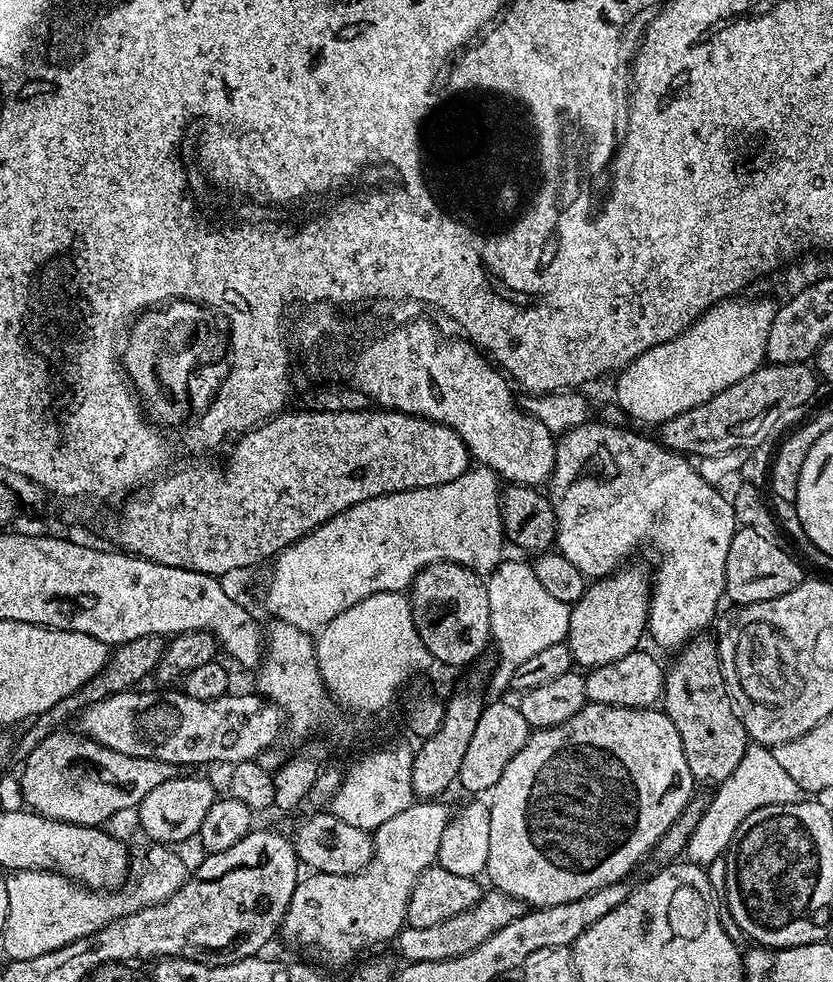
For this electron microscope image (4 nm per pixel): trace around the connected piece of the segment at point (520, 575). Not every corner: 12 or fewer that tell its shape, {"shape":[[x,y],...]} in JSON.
{"shape":[[501,561],[486,580],[500,662],[491,697],[524,662],[563,643],[571,607],[529,563]]}

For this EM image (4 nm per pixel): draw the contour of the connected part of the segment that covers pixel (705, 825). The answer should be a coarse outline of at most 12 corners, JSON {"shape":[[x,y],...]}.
{"shape":[[749,743],[713,791],[686,856],[707,866],[766,803],[771,751]]}

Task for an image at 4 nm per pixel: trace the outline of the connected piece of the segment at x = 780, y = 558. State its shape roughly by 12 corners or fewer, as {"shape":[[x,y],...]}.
{"shape":[[737,527],[726,554],[733,605],[790,594],[806,578],[780,544]]}

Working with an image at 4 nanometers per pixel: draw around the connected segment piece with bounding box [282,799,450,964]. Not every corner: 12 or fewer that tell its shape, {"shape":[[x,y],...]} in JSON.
{"shape":[[413,802],[358,874],[296,885],[283,935],[332,964],[395,941],[450,808]]}

